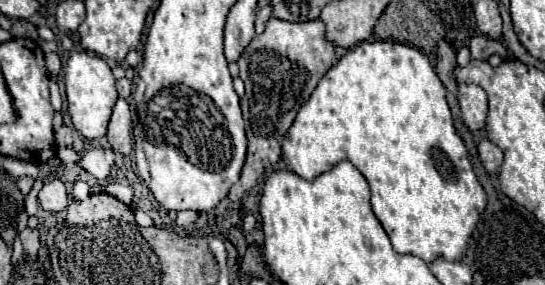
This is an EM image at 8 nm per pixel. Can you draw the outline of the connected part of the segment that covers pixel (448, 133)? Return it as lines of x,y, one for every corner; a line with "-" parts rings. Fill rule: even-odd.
362,41
348,49
346,55
342,55
318,81
310,99
298,109
296,119
282,141
282,155
288,167
302,179
314,179
338,161
348,159
368,181
374,215
390,237
394,251
416,255
426,263
432,263
438,257
458,261
486,207
486,193
472,171
468,151
454,129
442,81
434,73
428,57
416,47
396,41

